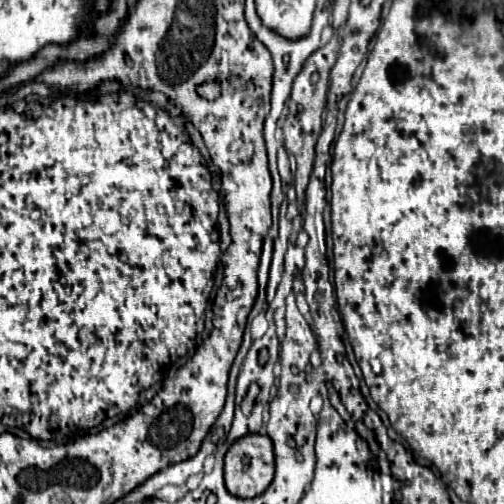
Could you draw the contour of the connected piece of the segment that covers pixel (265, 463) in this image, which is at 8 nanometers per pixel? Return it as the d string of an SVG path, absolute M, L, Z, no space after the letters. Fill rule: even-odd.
M247 434L231 444L225 454L225 486L233 496L239 498L253 498L261 496L265 488L271 484L275 474L275 460L273 460L273 444L265 434ZM243 458L249 458L249 466L243 466Z

